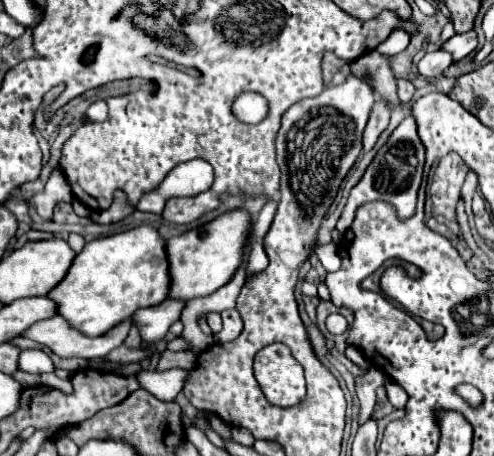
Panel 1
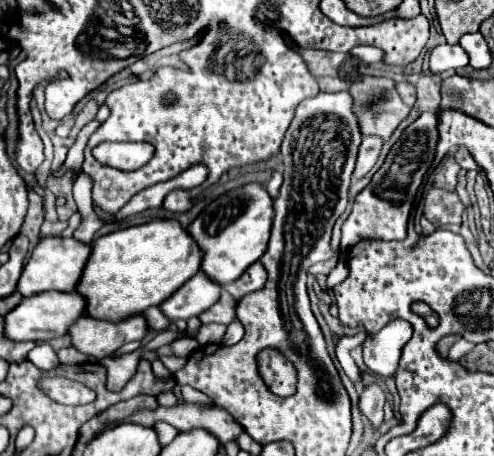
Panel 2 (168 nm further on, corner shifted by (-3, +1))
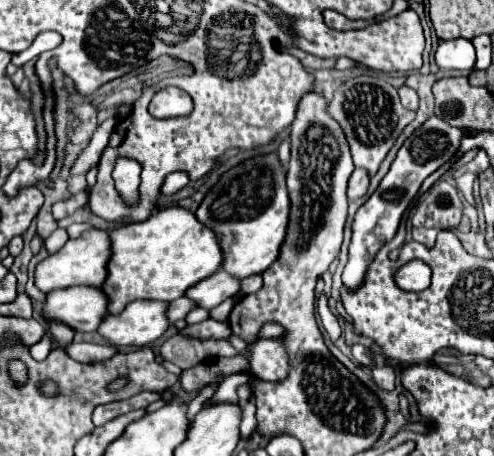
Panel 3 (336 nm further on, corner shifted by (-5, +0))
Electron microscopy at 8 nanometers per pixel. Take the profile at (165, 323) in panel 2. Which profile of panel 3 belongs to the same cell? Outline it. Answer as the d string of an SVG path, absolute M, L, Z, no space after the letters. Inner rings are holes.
M178 298L174 302L170 302L170 312L166 312L166 318L170 320L170 324L174 324L180 318L186 318L186 314L194 308L194 302L188 298Z

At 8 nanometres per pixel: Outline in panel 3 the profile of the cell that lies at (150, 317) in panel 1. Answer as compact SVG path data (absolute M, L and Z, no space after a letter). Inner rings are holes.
M218 270L216 274L204 278L202 282L194 284L184 296L188 300L192 300L198 308L214 308L218 304L222 304L224 300L232 298L238 294L240 282L234 280L230 274L226 274L224 270Z

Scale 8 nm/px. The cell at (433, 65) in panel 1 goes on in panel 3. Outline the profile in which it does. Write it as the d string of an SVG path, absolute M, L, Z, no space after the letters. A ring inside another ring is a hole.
M456 38L450 42L440 42L434 58L438 68L444 70L472 70L476 54L470 40Z

